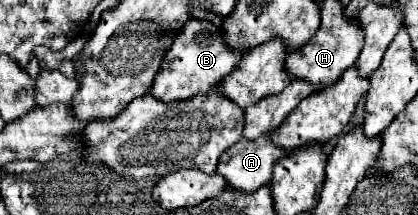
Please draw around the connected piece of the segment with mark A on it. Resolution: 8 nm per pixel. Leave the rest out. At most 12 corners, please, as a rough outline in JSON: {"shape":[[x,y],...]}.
{"shape":[[269,135],[241,139],[219,157],[229,189],[255,193],[285,153]]}

